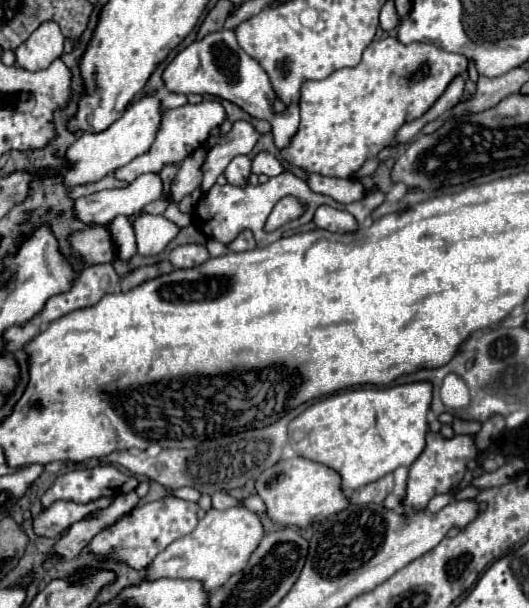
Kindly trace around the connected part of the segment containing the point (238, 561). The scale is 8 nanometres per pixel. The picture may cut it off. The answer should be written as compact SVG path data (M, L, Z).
M235 506L227 510L207 510L205 518L199 520L197 528L171 542L165 550L161 550L155 560L145 568L145 578L143 580L159 580L159 578L189 578L189 580L199 580L205 588L205 592L211 592L227 578L239 570L245 568L247 558L259 544L259 538L263 538L263 524L257 518L255 512Z

